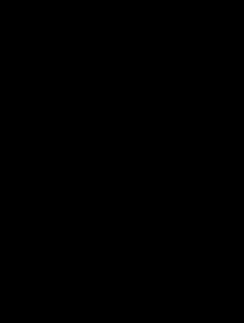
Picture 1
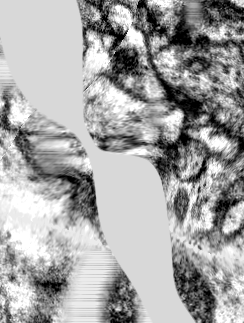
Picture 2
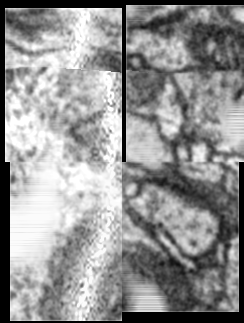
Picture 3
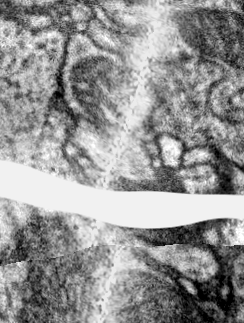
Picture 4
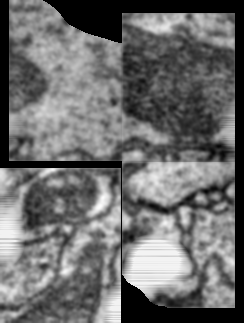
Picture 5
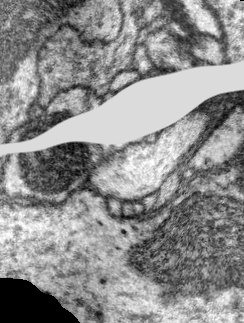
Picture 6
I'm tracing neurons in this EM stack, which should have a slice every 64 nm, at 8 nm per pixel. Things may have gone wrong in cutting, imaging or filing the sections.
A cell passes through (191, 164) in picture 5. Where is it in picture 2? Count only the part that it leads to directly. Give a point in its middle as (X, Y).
(95, 109)

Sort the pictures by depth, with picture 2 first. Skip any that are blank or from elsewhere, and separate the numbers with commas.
2, 3, 4, 6, 5

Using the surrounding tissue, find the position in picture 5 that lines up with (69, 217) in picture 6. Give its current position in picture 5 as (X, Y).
(73, 127)

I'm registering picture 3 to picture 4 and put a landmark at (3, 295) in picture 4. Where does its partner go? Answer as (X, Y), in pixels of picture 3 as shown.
(20, 275)

